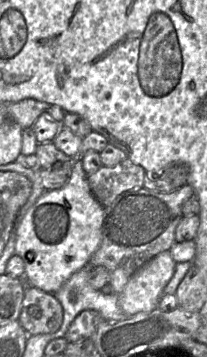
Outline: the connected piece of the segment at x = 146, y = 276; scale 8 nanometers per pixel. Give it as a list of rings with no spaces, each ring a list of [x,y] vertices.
[[[164,251],[131,276],[118,295],[119,306],[126,317],[158,309],[164,288],[174,275],[176,264],[171,252]]]

